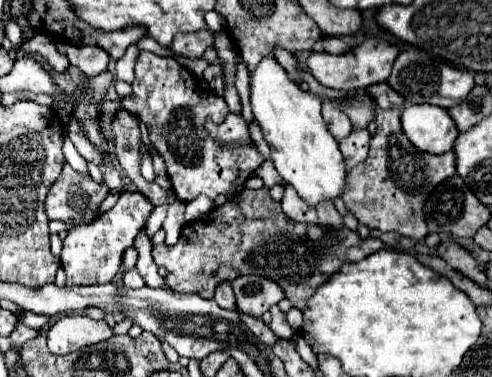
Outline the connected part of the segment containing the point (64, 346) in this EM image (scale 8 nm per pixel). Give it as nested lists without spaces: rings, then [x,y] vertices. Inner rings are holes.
[[[64,316],[48,330],[48,348],[54,354],[70,354],[80,350],[82,346],[98,344],[112,336],[112,328],[104,320],[92,320],[88,316]]]

